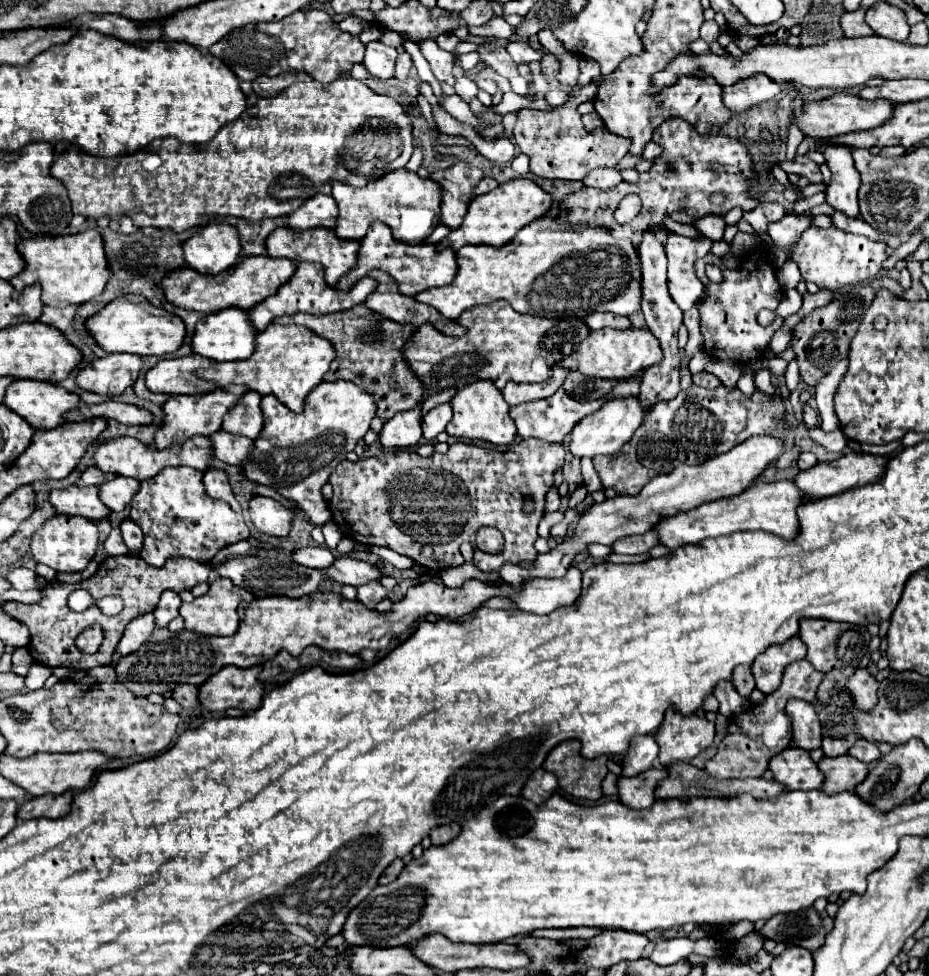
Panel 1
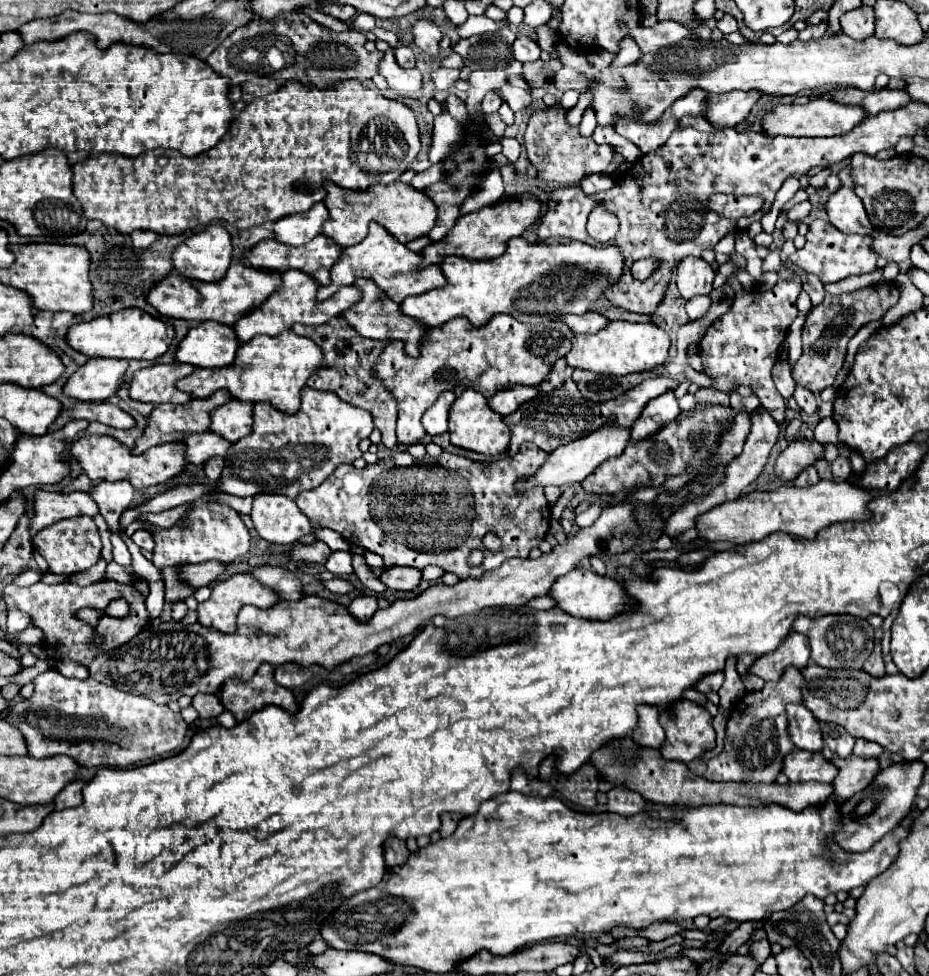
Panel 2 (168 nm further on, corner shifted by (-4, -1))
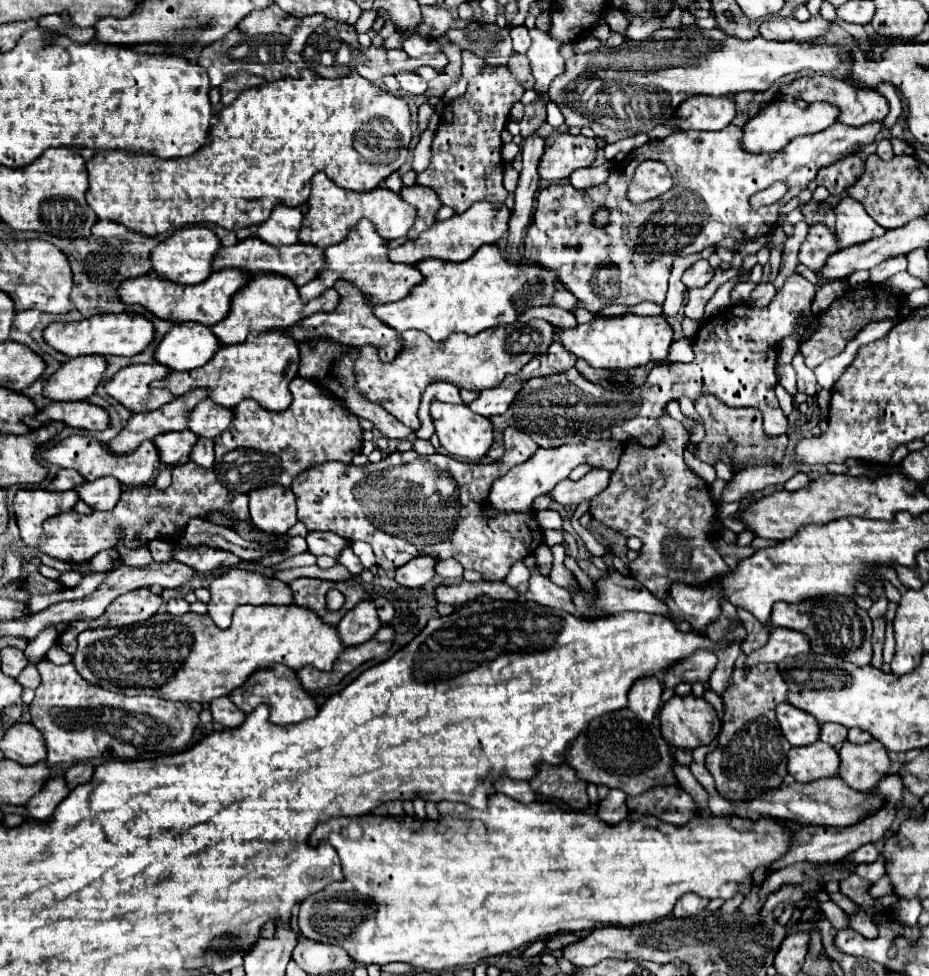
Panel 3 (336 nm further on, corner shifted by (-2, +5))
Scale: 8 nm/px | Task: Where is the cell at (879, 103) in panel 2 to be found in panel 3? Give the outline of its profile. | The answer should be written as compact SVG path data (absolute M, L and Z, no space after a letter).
M812 75L812 77L800 77L794 83L790 83L788 87L780 89L782 95L790 95L794 99L802 99L806 103L814 103L814 101L828 101L834 103L840 109L840 117L838 121L846 123L846 125L864 125L864 123L872 123L872 121L882 121L888 115L888 101L886 97L882 97L878 91L868 91L868 89L856 89L850 81L846 79L834 79L834 77L826 77L826 75Z

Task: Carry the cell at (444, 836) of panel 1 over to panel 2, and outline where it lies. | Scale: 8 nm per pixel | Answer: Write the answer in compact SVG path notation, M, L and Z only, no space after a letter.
M444 813L444 815L442 815L440 835L442 835L442 837L450 837L450 835L454 833L454 829L456 829L456 825L458 825L460 819L462 819L462 817L458 817L458 815L454 815L454 813Z

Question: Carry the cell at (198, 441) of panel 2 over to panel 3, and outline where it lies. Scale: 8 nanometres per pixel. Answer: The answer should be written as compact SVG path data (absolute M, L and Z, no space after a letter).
M176 431L176 433L164 433L154 439L154 445L160 451L162 463L178 463L182 457L188 457L192 447L196 445L200 437L192 431Z

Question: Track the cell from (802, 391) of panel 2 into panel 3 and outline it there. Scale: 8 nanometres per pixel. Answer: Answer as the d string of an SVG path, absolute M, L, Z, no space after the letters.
M796 353L794 361L792 361L796 373L798 373L798 391L800 393L806 393L808 397L812 397L816 391L818 391L818 385L816 385L816 377L814 377L814 371L808 369L804 365L804 359L800 353Z

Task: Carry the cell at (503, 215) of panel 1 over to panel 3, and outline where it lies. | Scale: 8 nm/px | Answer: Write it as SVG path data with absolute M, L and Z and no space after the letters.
M478 201L472 207L468 207L468 211L464 211L464 215L454 215L446 221L436 221L434 227L430 227L430 231L424 231L424 233L420 233L418 239L406 241L402 247L392 249L388 253L388 257L394 263L398 261L398 263L406 263L406 265L414 265L420 259L428 259L428 257L464 261L464 259L470 259L478 247L482 247L486 243L496 243L506 231L508 231L508 209L498 209L496 205L492 205L488 201Z

